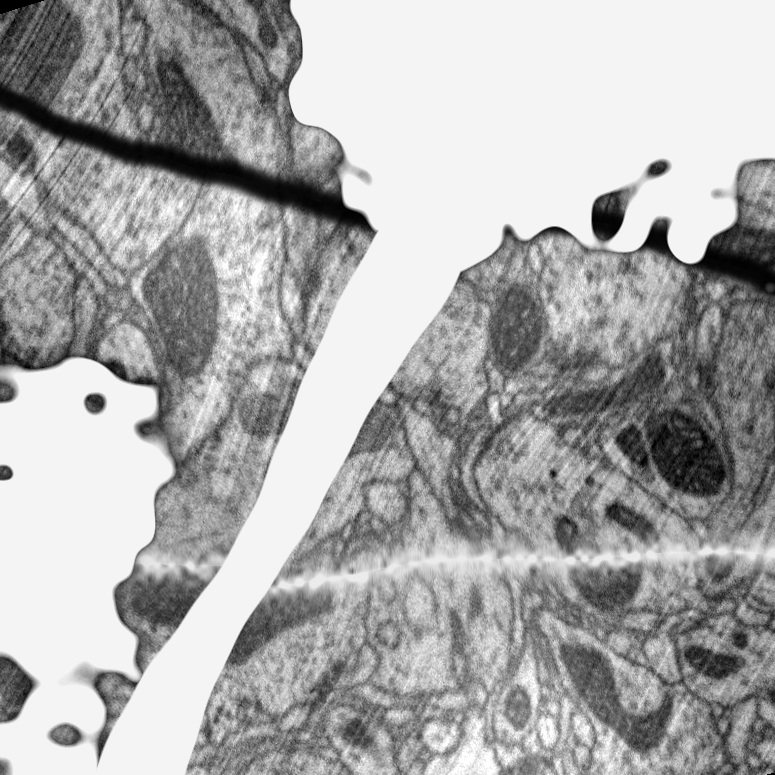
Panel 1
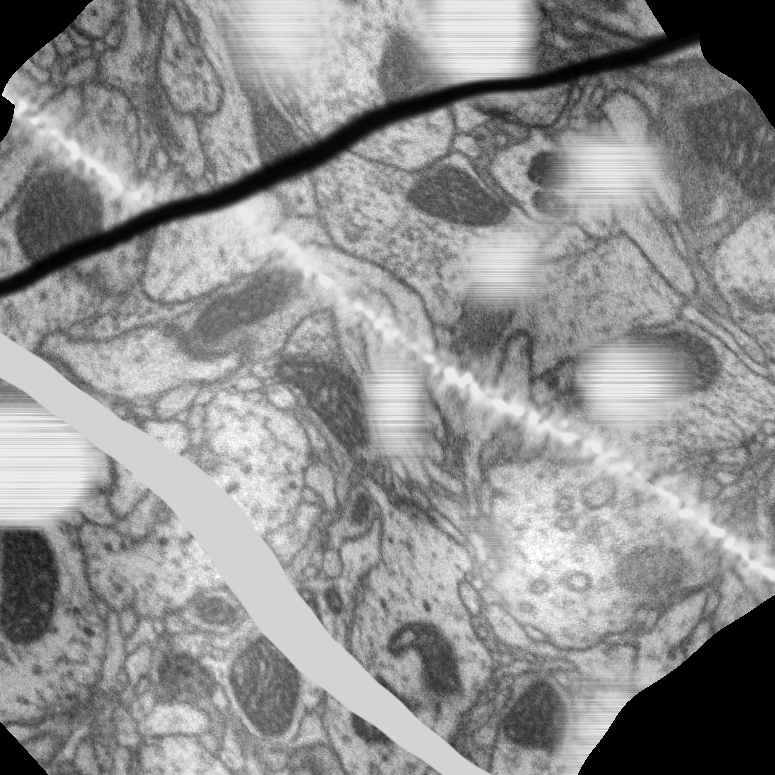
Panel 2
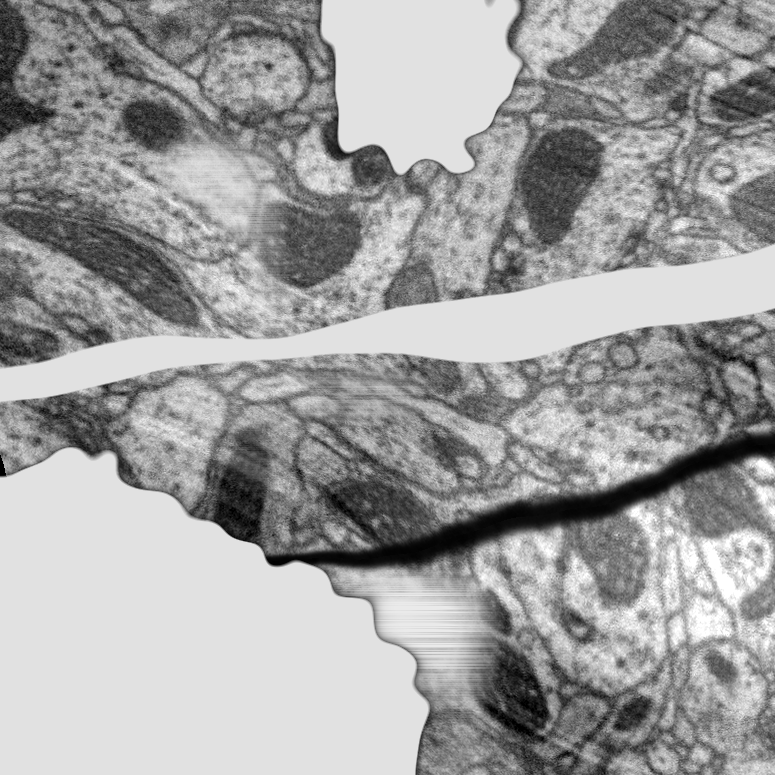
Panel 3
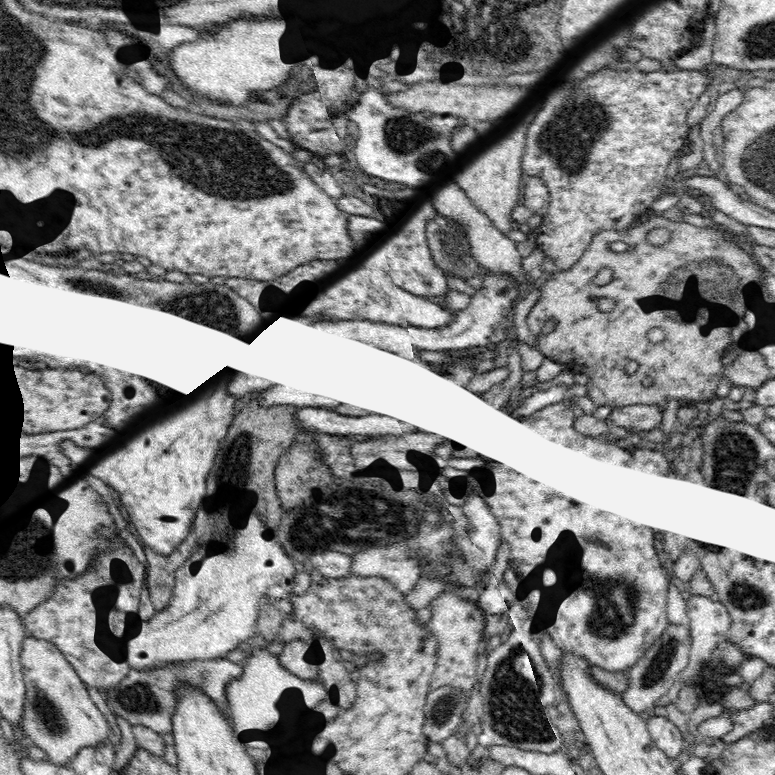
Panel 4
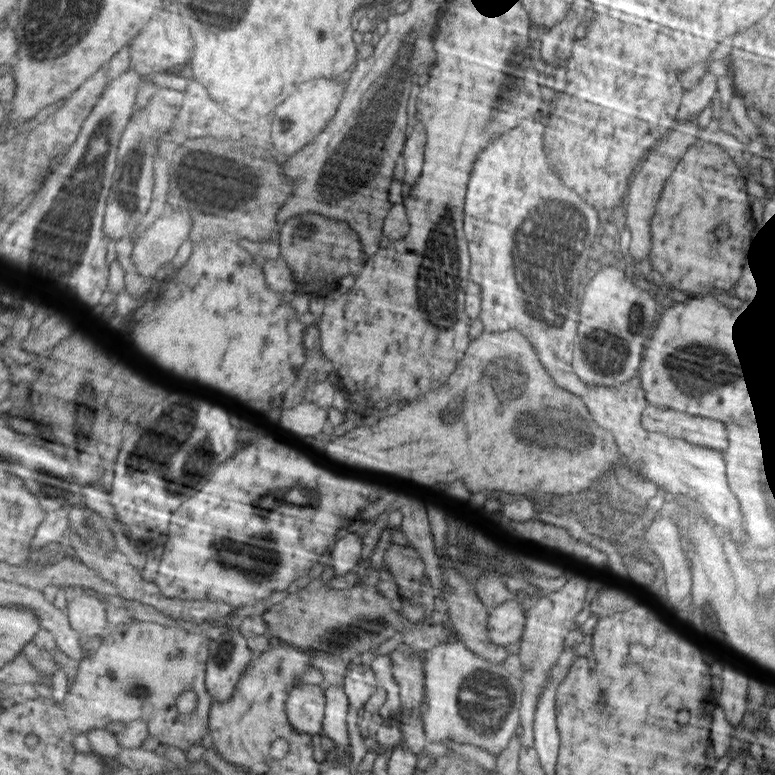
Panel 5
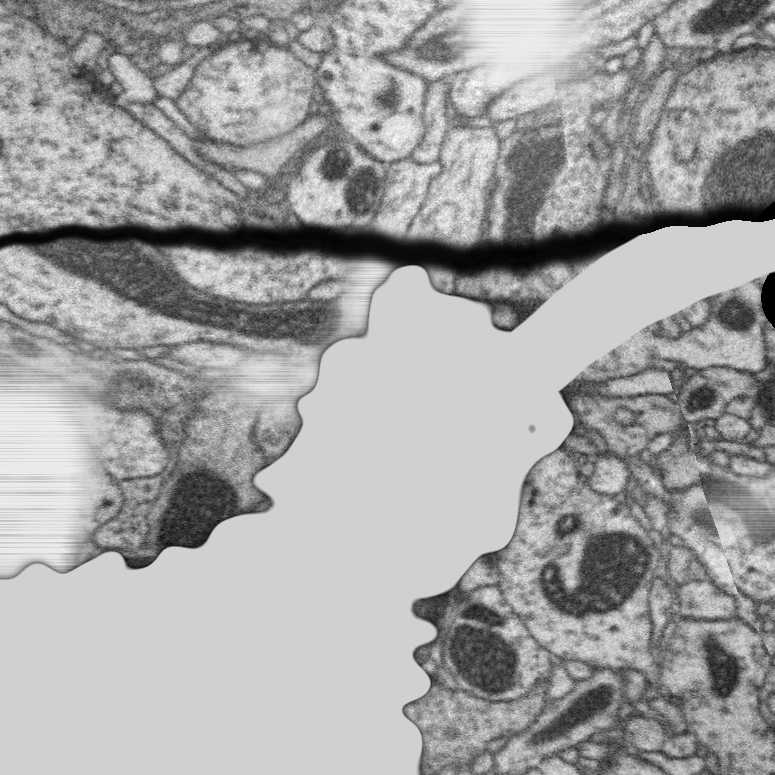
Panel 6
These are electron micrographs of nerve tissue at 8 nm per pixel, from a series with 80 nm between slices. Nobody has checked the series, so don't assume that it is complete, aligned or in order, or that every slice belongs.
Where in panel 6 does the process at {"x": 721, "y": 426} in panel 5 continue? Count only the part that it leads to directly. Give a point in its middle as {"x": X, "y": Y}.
{"x": 428, "y": 148}

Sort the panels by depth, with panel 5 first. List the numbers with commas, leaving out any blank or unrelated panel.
5, 6, 1, 3, 2, 4

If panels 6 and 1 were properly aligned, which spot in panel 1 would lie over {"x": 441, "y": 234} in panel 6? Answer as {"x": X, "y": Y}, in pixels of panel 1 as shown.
{"x": 225, "y": 468}

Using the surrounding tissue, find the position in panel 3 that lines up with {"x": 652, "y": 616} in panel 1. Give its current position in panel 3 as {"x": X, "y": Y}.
{"x": 655, "y": 605}

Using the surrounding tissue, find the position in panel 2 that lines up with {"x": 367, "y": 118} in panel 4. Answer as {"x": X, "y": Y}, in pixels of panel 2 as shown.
{"x": 542, "y": 149}

